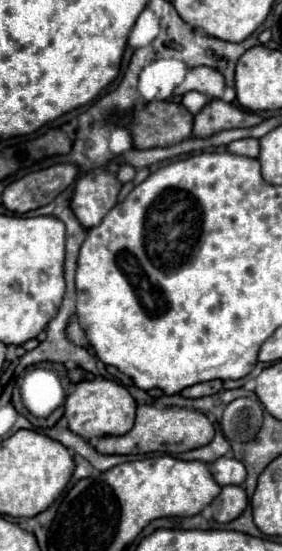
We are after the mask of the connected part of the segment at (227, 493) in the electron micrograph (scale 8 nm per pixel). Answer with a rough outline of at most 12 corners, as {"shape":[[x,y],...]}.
{"shape":[[237,485],[223,487],[211,503],[213,519],[229,523],[247,507]]}

